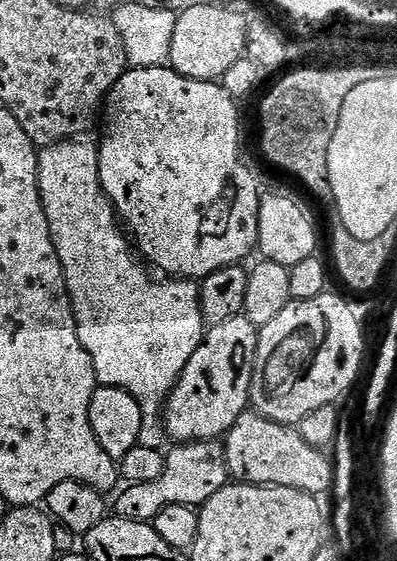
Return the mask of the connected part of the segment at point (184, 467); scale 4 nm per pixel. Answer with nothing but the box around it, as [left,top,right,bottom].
[113,441,229,522]

